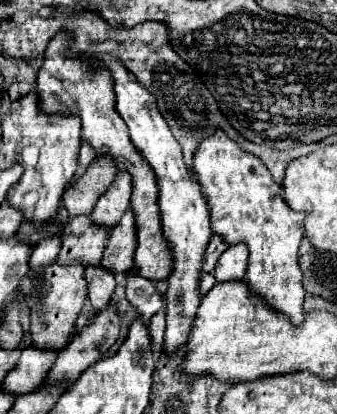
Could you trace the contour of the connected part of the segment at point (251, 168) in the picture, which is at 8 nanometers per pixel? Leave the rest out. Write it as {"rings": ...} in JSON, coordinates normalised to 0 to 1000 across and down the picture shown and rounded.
{"rings":[[[641,309],[623,329],[599,333],[576,367],[576,415],[617,473],[629,512],[629,556],[677,589],[736,589],[742,623],[724,676],[742,676],[748,705],[789,720],[789,729],[861,763],[872,783],[902,768],[896,729],[896,657],[884,643],[884,599],[902,570],[902,512],[866,507],[843,478],[837,454],[813,440],[783,391],[712,357],[694,338]]]}

